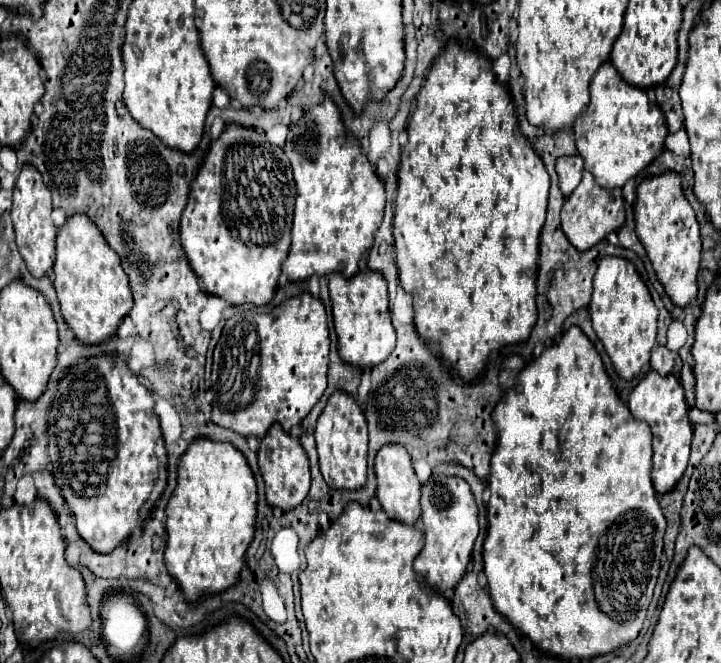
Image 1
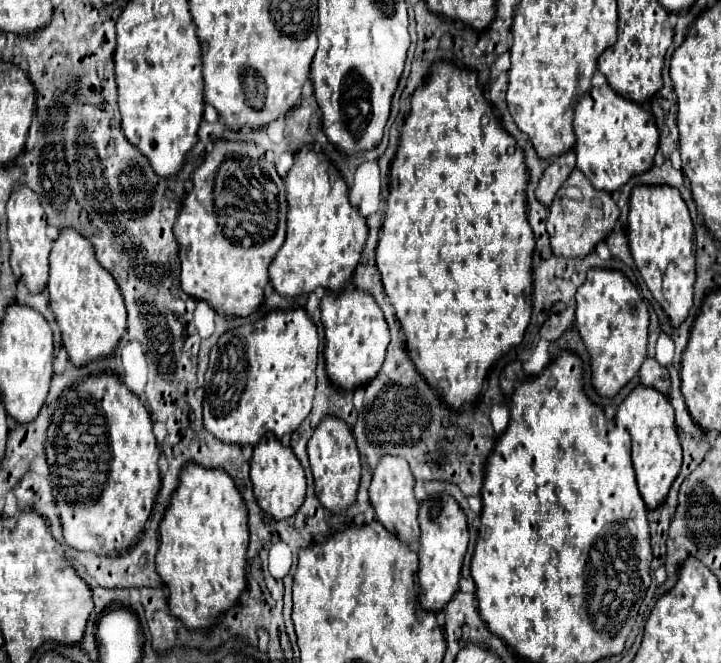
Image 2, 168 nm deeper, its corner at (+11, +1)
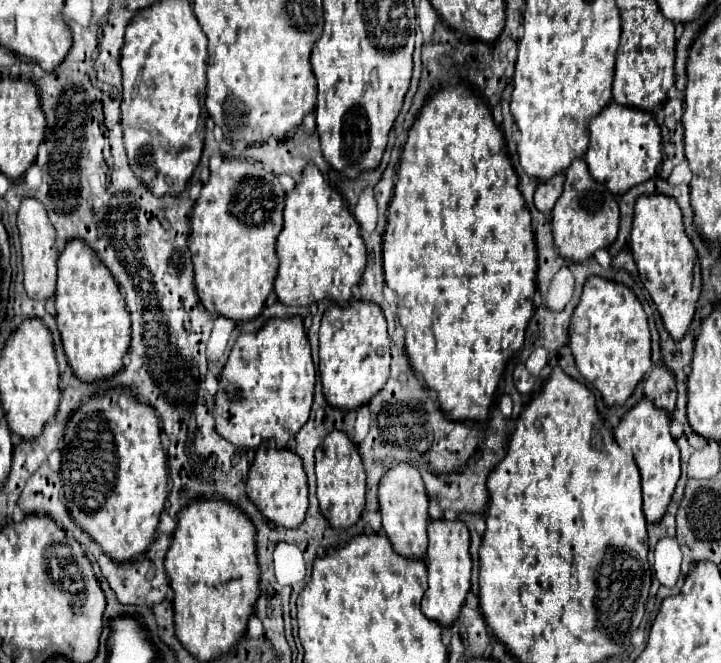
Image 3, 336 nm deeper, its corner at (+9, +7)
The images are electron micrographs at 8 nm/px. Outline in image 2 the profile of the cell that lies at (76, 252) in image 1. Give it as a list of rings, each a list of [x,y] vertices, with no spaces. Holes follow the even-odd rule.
[[[63,228],[53,242],[49,256],[49,304],[63,334],[63,346],[75,366],[83,366],[93,358],[113,354],[123,330],[127,328],[127,312],[123,296],[113,276],[97,262],[91,242],[73,228]]]

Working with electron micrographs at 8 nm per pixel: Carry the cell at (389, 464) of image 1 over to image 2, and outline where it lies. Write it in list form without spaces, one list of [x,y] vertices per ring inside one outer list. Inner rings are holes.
[[[385,454],[385,458],[379,458],[379,464],[373,470],[373,480],[369,486],[369,500],[371,500],[371,506],[375,508],[377,520],[395,536],[403,538],[403,542],[411,542],[419,536],[419,524],[417,524],[419,506],[413,496],[413,482],[415,478],[405,458]]]

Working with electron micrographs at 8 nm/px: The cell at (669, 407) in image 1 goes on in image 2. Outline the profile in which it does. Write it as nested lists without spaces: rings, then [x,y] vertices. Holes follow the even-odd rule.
[[[639,384],[619,404],[615,422],[617,426],[627,428],[633,438],[633,468],[637,474],[639,492],[647,508],[657,508],[665,500],[673,480],[681,470],[681,444],[673,418],[673,406],[665,394],[657,394],[657,390],[651,386]]]

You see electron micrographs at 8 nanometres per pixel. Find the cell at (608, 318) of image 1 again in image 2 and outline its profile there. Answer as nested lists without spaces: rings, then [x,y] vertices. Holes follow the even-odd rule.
[[[593,268],[587,274],[585,284],[577,290],[577,316],[575,316],[577,330],[591,354],[591,368],[593,368],[593,386],[601,396],[615,396],[641,368],[647,356],[647,324],[649,314],[647,306],[641,300],[635,286],[629,278],[619,270],[601,270]]]

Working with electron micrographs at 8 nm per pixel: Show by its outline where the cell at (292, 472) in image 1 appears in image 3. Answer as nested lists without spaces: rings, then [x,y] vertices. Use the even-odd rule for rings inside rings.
[[[273,442],[261,444],[257,448],[255,462],[251,464],[251,470],[249,470],[247,496],[261,510],[261,514],[267,520],[275,522],[277,526],[297,528],[305,520],[305,512],[307,512],[307,506],[309,506],[307,476],[305,476],[301,458],[291,450],[275,448]]]

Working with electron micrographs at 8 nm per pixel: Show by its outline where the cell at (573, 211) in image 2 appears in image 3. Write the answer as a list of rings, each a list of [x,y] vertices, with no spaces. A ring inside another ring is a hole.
[[[583,158],[573,160],[573,164],[567,170],[565,190],[561,198],[557,200],[553,212],[553,238],[559,254],[571,262],[585,262],[595,254],[599,248],[609,248],[615,242],[615,236],[619,232],[619,206],[615,196],[603,188],[587,170],[587,164]]]

